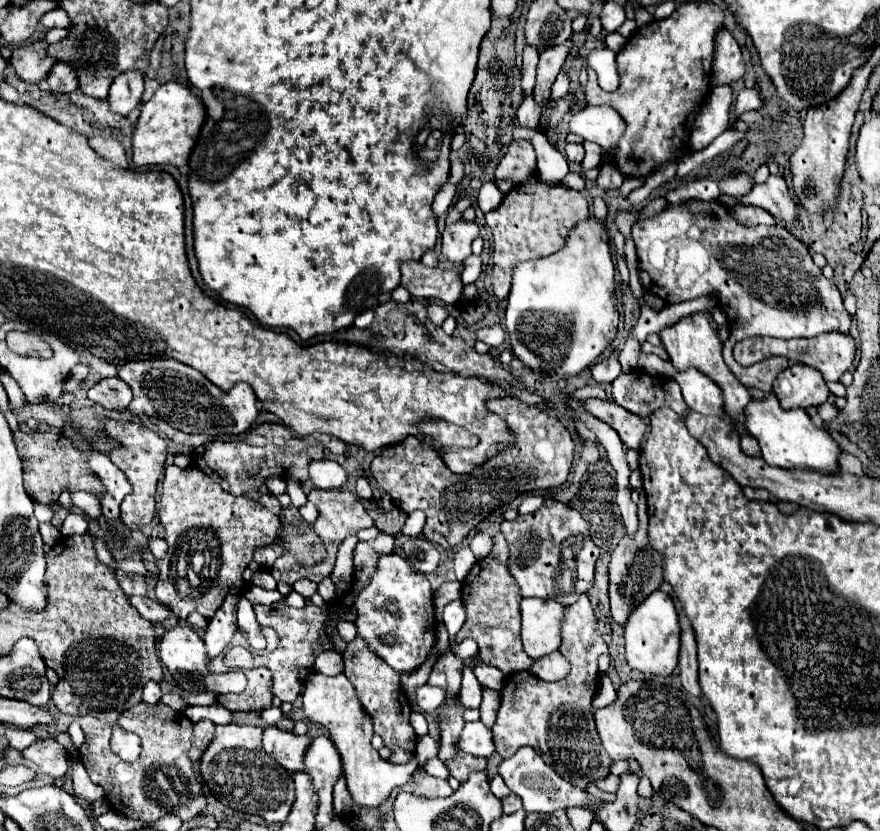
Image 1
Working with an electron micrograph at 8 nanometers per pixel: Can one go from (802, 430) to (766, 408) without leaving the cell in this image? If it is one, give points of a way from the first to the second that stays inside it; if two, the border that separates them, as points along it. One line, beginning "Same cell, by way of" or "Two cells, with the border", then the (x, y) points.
Same cell, by way of (768, 408)

